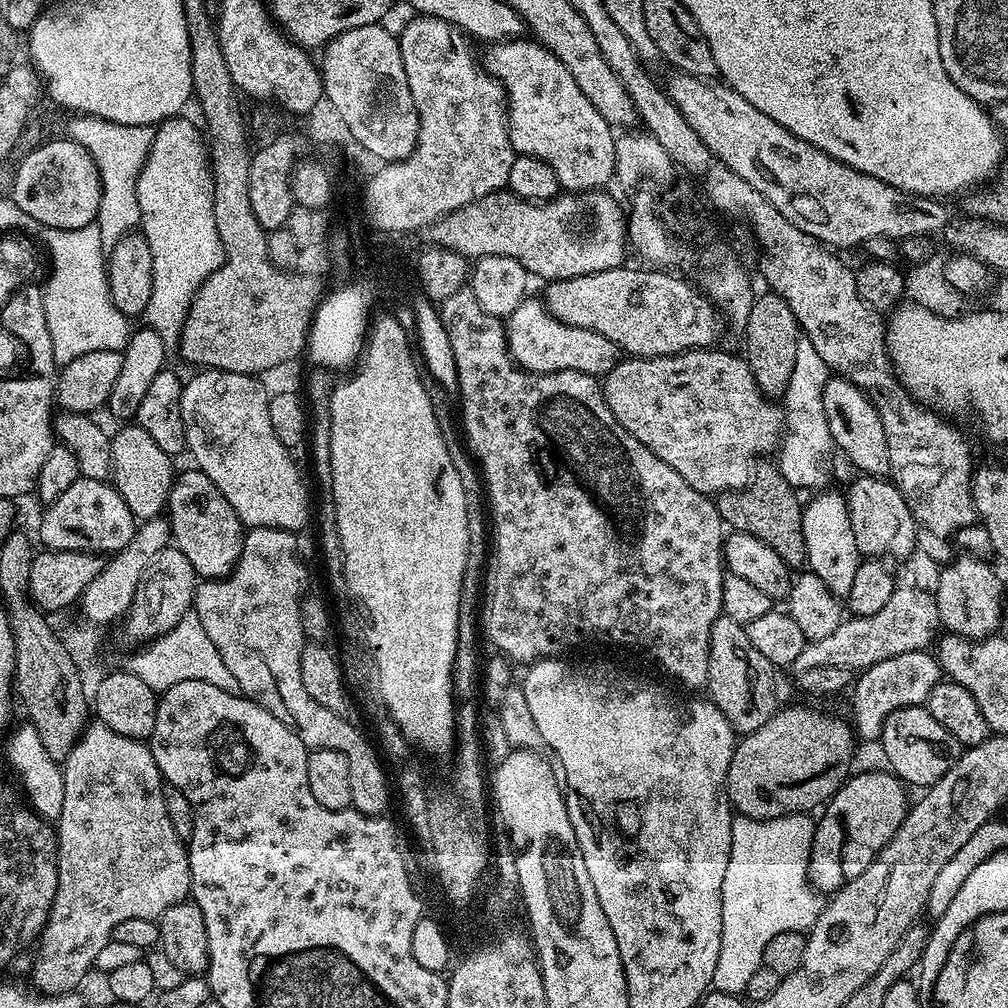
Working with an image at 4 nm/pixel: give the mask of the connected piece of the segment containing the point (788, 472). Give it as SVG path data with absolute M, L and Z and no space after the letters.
M797 339L794 350L794 370L790 370L790 382L782 397L784 431L778 445L778 467L782 478L797 490L820 490L828 480L828 455L834 452L832 435L826 422L826 406L822 406L822 390L826 386L830 370L822 362L818 350L808 340Z

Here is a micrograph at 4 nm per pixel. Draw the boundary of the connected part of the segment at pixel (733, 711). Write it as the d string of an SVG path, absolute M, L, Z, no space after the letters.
M721 614L710 630L707 695L726 714L726 722L738 734L747 734L766 726L778 711L776 704L777 669L750 642L747 627Z

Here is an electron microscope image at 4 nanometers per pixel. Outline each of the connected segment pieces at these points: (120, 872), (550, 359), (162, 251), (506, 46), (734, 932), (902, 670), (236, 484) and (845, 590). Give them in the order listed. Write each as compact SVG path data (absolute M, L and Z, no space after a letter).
M92 722L85 727L62 762L64 797L62 814L55 821L58 890L54 894L48 925L38 942L40 953L32 964L31 987L45 996L76 992L84 975L93 971L98 950L110 943L118 922L126 918L156 920L170 906L189 899L192 883L185 841L174 834L166 814L166 781L154 762L151 747L143 740L114 734L110 726Z
M526 298L518 305L508 317L506 317L506 331L508 333L508 355L528 372L561 372L562 370L574 370L585 372L588 376L603 378L608 371L618 363L618 349L610 338L602 338L594 330L582 330L578 326L570 326L566 322L556 320L548 309L544 307L543 299Z
M187 115L172 116L169 120L160 121L152 134L150 154L140 171L138 189L146 190L146 235L152 245L154 258L154 286L150 294L146 313L147 327L153 328L164 339L165 345L172 346L179 341L180 331L186 322L186 316L192 305L196 292L218 270L224 261L224 247L214 226L212 209L212 169L210 167L210 148L205 137L187 120Z
M513 38L496 42L485 56L482 63L490 75L504 86L506 97L506 115L510 142L516 153L533 156L535 160L546 162L554 170L561 189L564 192L590 192L605 187L607 180L614 176L614 142L616 136L612 125L598 114L590 103L590 98L578 90L578 82L570 75L570 70L543 44L532 38Z
M795 812L773 820L751 820L749 816L733 815L730 826L730 862L726 862L726 878L722 878L722 946L718 954L715 987L743 994L750 974L764 963L763 951L778 934L788 931L807 933L822 914L826 900L808 882L808 859L816 820L811 815Z
M928 650L922 652L907 652L906 654L894 654L894 658L886 658L874 666L863 669L863 671L855 677L854 687L851 689L851 692L853 692L850 723L855 735L859 737L859 739L861 736L864 740L872 740L872 742L879 741L880 731L888 715L899 708L914 708L923 705L925 701L927 701L930 690L934 690L934 686L940 683L941 679L942 673L940 664L936 661L935 655Z
M206 368L197 371L197 376L192 376L189 380L183 381L184 389L180 395L180 405L182 406L182 422L184 423L184 442L187 451L192 451L192 456L196 459L195 467L204 472L222 490L226 502L236 508L238 518L248 528L281 528L287 532L299 533L300 527L308 520L308 488L304 485L304 480L300 477L300 472L296 469L296 464L292 461L293 453L285 448L282 442L278 442L278 434L274 434L274 426L270 426L270 410L268 409L269 393L264 392L264 388L259 384L259 379L253 378L249 374L238 374L237 372L223 372L217 368Z
M829 490L815 493L812 501L803 505L802 534L804 535L804 554L807 567L826 586L841 598L850 594L850 585L854 582L854 573L861 562L860 551L854 542L854 530L850 526L848 501L843 495Z

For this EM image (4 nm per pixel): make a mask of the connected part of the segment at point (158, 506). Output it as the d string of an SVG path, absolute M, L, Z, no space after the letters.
M132 422L121 428L124 429L112 436L111 483L118 490L122 502L130 506L137 521L155 520L168 506L168 495L174 479L173 457L162 450L162 446L158 446L158 442L154 442L154 438L150 438L150 434L146 434L139 424Z

